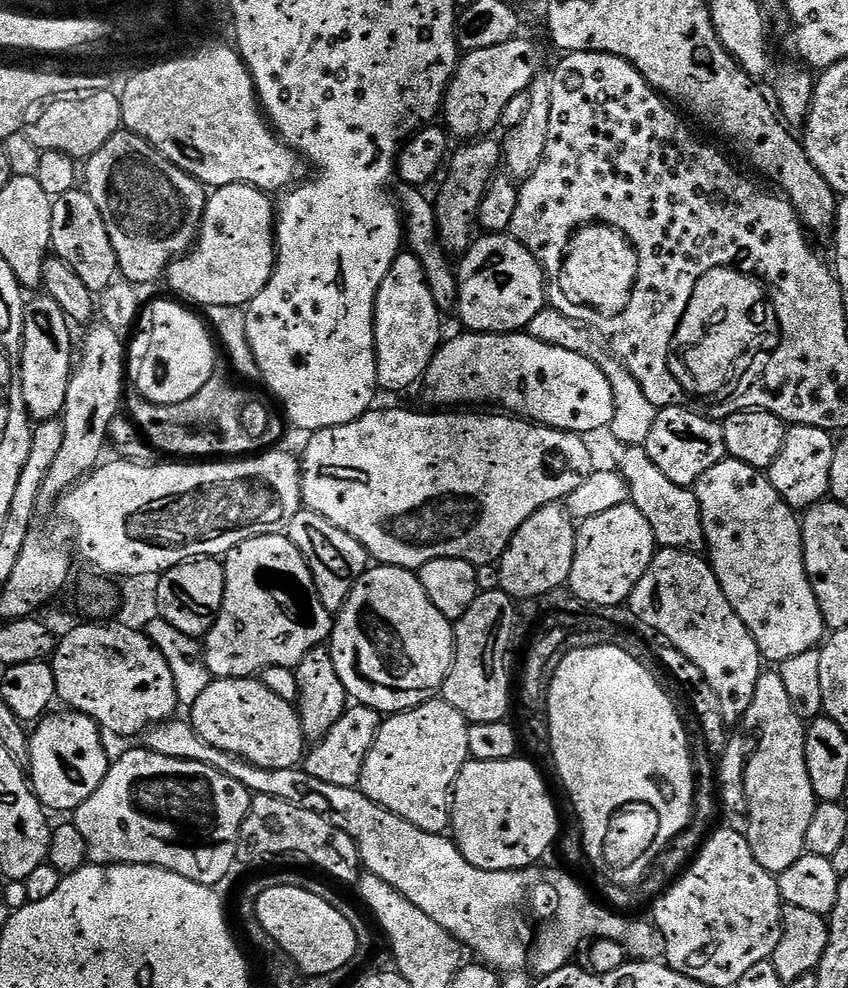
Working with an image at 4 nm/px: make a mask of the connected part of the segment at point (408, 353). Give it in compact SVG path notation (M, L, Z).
M401 251L390 270L386 270L386 278L382 278L376 295L376 382L383 391L385 388L388 392L404 392L423 381L424 371L442 343L440 316L442 310L434 302L434 294L430 294L422 262L418 262L414 253Z

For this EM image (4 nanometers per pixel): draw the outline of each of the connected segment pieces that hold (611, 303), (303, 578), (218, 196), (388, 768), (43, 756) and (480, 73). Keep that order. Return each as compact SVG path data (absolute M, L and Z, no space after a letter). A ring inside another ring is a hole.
M589 224L579 229L569 242L558 284L570 299L585 304L585 309L616 318L630 302L637 274L638 258L632 243L607 224Z
M287 535L255 536L223 557L224 601L214 626L203 637L204 661L213 677L242 680L255 677L267 666L295 669L309 650L321 647L331 637L334 616L322 606L306 558Z
M248 184L222 186L209 195L200 235L190 251L175 260L166 281L177 297L196 306L244 308L270 282L276 269L276 218L273 197ZM188 299L188 300L187 300ZM196 303L196 304L195 304Z
M443 698L428 700L409 712L389 715L380 725L374 746L370 746L370 754L366 754L366 766L362 766L358 785L360 791L365 792L378 806L398 814L422 830L447 833L450 828L450 789L470 759L468 726L469 721L465 720L464 715Z
M53 711L45 715L33 727L37 728L31 729L28 742L30 762L26 772L33 794L49 813L72 814L82 802L86 802L86 798L90 798L90 794L94 794L94 790L98 790L106 778L110 761L100 725L81 712L60 711L64 712Z
M524 39L502 42L502 46L490 46L490 50L474 50L457 64L442 109L443 123L455 139L457 136L460 142L471 142L497 131L502 110L506 110L510 98L518 98L518 94L527 92L541 75L540 54L530 41Z

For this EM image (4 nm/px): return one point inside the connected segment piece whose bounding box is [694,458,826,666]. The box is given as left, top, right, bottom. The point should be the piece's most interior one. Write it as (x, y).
(754, 542)

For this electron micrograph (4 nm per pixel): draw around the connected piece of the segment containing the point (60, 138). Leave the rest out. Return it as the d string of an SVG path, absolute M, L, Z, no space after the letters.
M105 90L89 92L79 98L57 98L45 103L31 117L26 133L40 152L61 152L77 158L87 158L102 150L112 135L121 131L123 122L119 95L115 91L112 93L111 90Z

